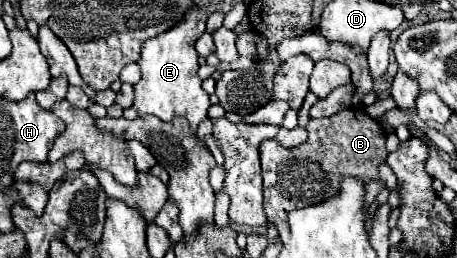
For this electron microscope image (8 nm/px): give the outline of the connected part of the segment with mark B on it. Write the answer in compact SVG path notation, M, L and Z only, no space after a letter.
M346 108L334 116L310 120L308 134L310 140L296 148L284 148L276 140L264 140L260 144L262 178L264 182L272 182L264 186L264 210L268 220L276 224L282 242L288 240L286 216L292 210L314 206L336 196L344 176L356 176L362 182L378 178L378 164L388 156L384 148L386 132L360 108Z

